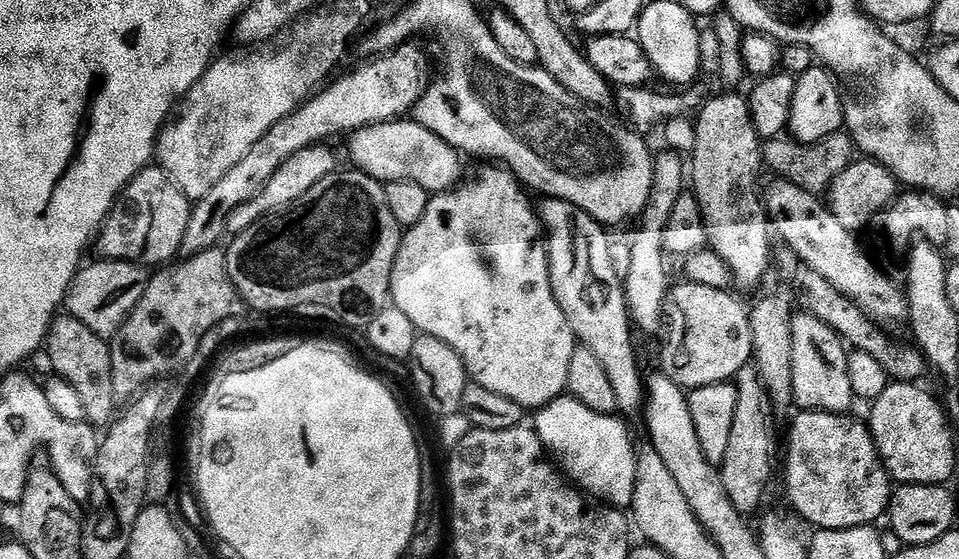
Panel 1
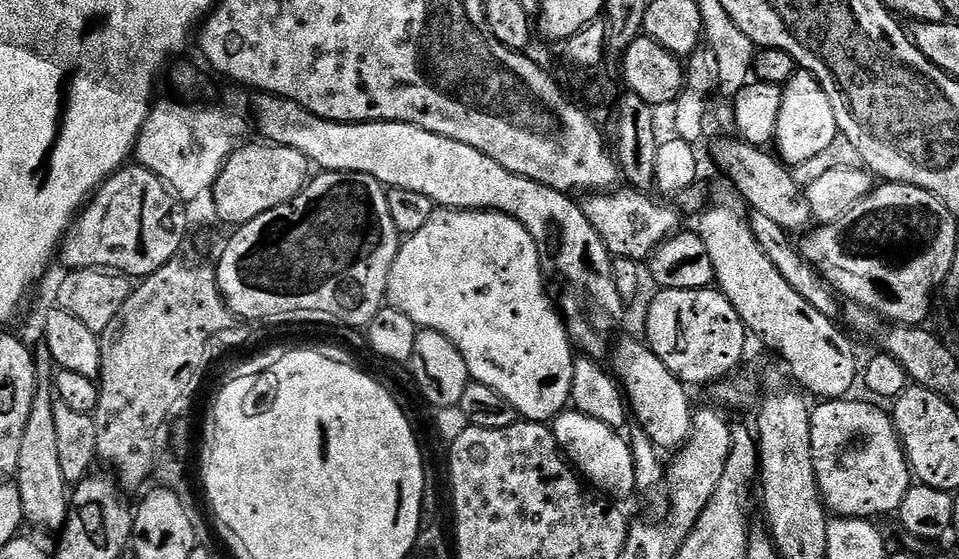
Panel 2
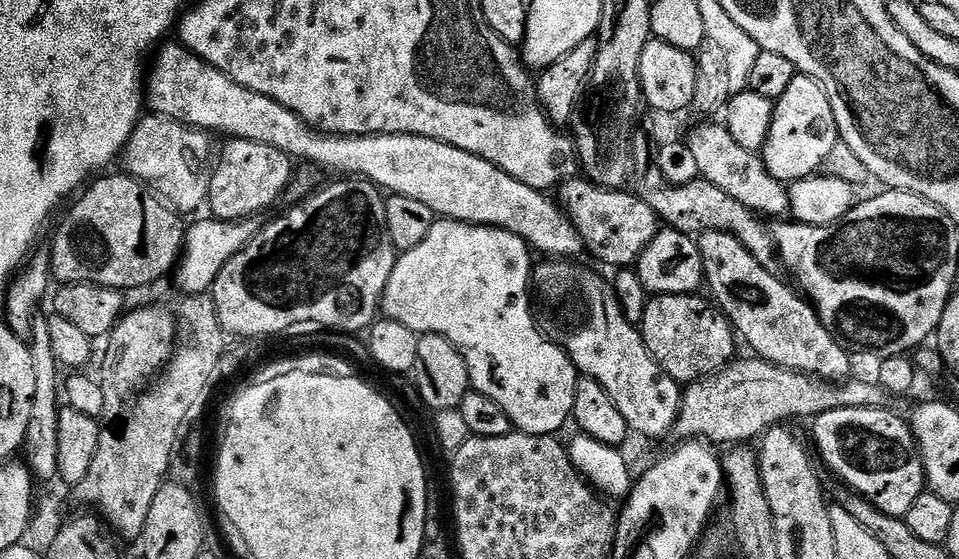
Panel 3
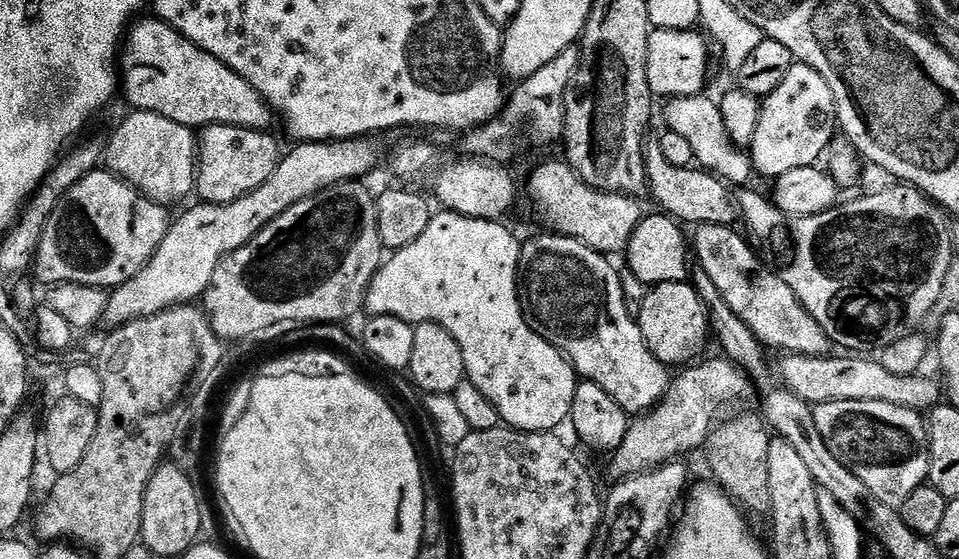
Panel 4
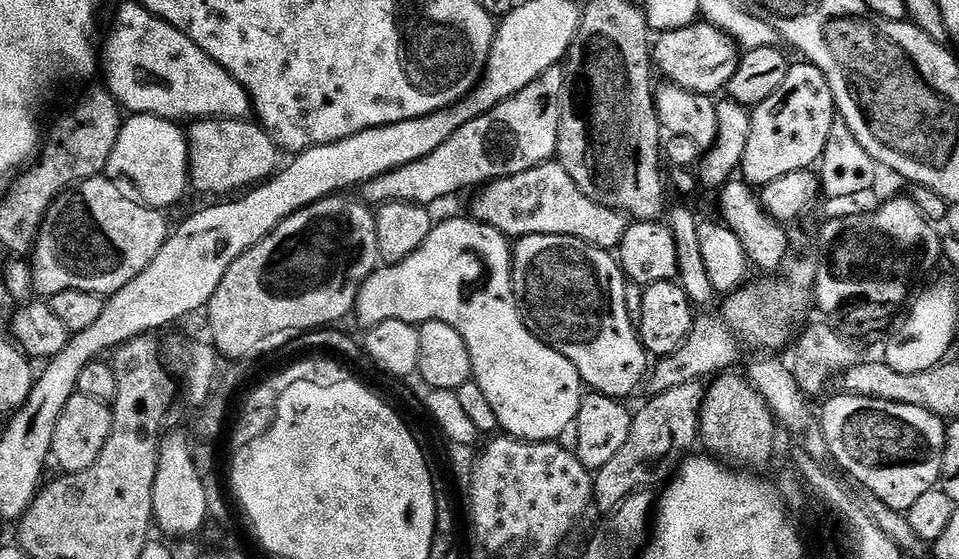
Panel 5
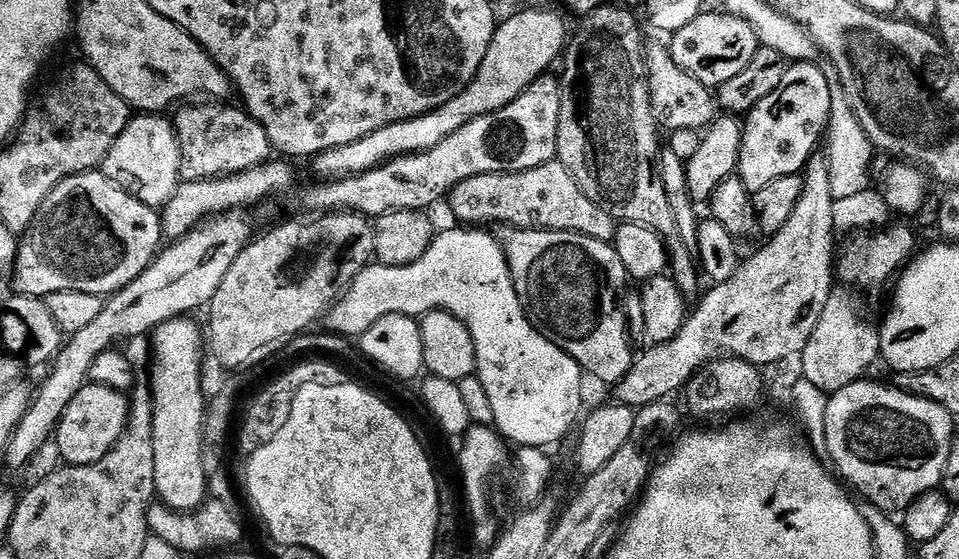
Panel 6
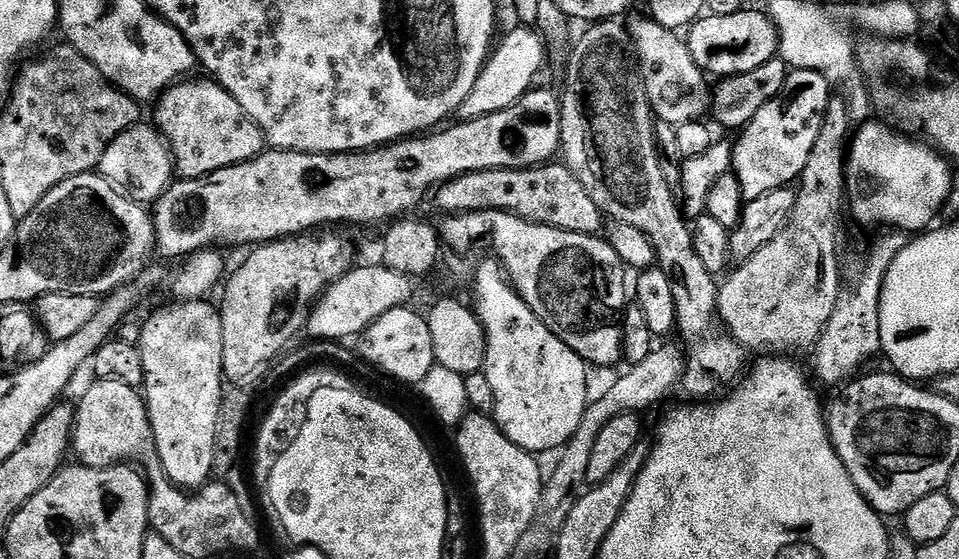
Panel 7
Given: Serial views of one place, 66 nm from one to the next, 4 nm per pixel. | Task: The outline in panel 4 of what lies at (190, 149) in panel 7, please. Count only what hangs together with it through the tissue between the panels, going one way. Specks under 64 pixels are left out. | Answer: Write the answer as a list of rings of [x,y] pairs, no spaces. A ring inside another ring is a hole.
[[[210,124],[198,132],[195,195],[206,204],[232,204],[258,190],[282,159],[282,151],[267,131],[239,128],[229,124]]]

